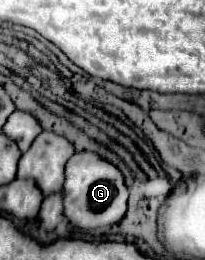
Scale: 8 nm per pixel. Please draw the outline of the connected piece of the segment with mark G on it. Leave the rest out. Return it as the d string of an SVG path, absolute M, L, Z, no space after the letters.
M82 151L74 153L66 163L66 181L62 187L64 197L64 217L78 229L92 231L98 227L118 223L126 213L126 185L122 173L108 161L94 153Z

